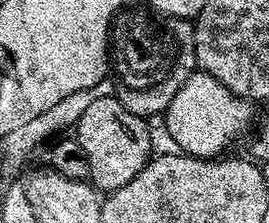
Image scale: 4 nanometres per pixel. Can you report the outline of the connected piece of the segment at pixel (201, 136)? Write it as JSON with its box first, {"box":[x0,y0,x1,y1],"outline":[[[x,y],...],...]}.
{"box":[162,72,252,159],"outline":[[[192,72],[188,79],[175,87],[176,95],[168,98],[168,109],[162,115],[168,134],[177,142],[179,149],[194,158],[219,159],[252,126],[252,106],[249,99],[238,96],[226,88],[214,76]]]}

